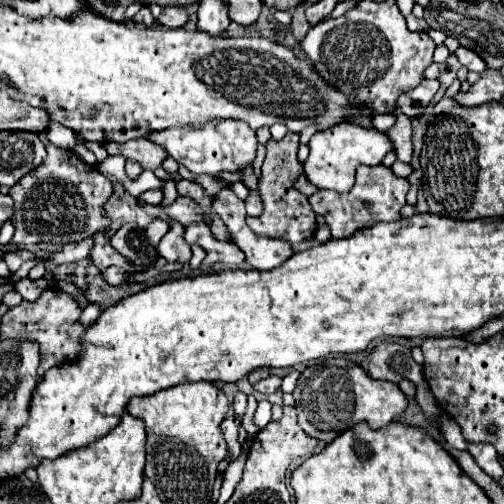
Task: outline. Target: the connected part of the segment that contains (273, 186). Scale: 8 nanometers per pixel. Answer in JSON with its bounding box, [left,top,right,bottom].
[247,134,317,244]

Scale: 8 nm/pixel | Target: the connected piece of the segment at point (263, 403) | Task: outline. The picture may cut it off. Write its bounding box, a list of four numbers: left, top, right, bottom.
[255,400,272,428]

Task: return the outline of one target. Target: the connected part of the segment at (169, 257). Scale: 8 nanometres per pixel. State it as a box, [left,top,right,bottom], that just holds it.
[157,219,191,262]

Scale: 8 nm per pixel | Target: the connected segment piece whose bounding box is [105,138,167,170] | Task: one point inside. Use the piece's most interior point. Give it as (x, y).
(150, 156)

